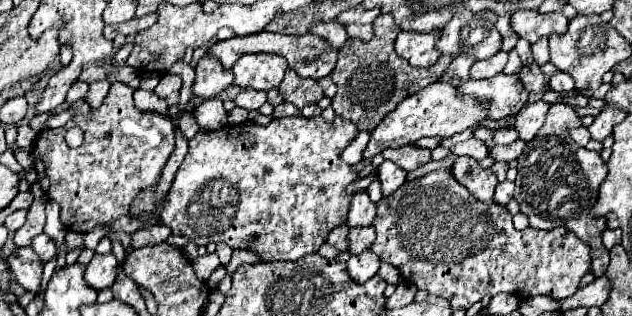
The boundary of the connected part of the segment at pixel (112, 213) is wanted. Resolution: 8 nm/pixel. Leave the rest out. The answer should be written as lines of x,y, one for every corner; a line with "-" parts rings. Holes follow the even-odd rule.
115,82
101,104
99,110
75,116
69,120
63,128
55,130
41,130
37,134
35,142
35,170
37,170
37,180
47,194
49,200
55,200
61,204
61,222
65,228
75,230
75,232
89,232
99,224
109,224
115,232
135,232
139,228
147,228
157,222
157,216
153,222
141,222
137,218
129,216
129,204
139,194
139,190
145,190
147,186
155,186
155,180
159,180
159,174
173,154
175,148
175,126
169,116
155,114
155,112
141,112
133,104
133,90
121,82
-
73,126
83,128
85,140
79,148
69,148
65,142
65,132

